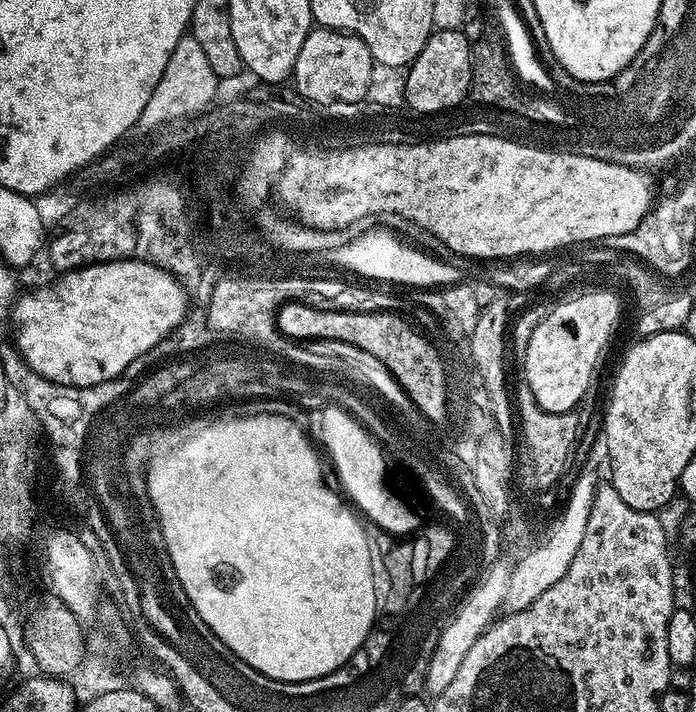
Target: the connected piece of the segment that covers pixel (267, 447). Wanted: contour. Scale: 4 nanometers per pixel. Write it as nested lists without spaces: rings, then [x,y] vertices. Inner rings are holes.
[[[256,412],[253,416],[232,416],[229,420],[216,420],[198,429],[181,448],[174,449],[165,458],[164,464],[151,464],[146,468],[148,499],[152,501],[164,548],[178,574],[178,582],[182,582],[182,590],[186,590],[186,598],[190,598],[194,610],[198,610],[202,622],[206,622],[206,626],[210,626],[210,630],[222,638],[230,651],[254,670],[271,679],[281,680],[282,683],[306,683],[308,680],[322,678],[339,670],[351,659],[366,642],[369,620],[372,620],[375,613],[373,593],[376,580],[369,571],[366,534],[363,533],[361,517],[349,507],[345,497],[339,491],[331,492],[324,485],[320,460],[311,442],[304,437],[303,430],[290,417],[279,416],[276,412]]]

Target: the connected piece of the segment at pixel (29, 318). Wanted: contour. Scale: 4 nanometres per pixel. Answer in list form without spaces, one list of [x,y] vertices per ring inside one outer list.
[[[125,258],[77,267],[74,272],[57,275],[43,287],[33,287],[17,295],[11,309],[14,343],[21,357],[50,382],[70,387],[98,387],[108,379],[123,377],[130,362],[145,355],[166,339],[189,315],[190,297],[180,281],[149,260]]]

